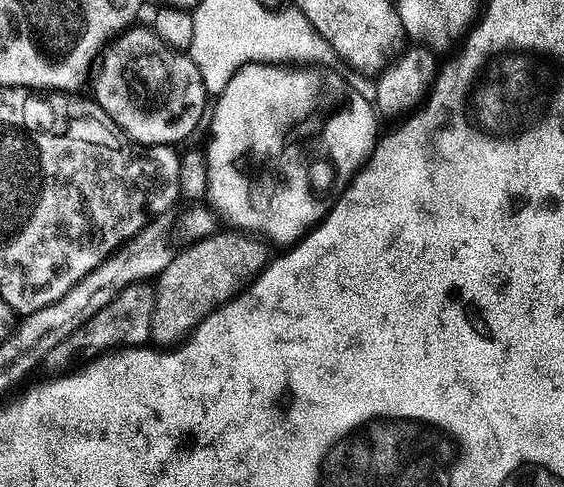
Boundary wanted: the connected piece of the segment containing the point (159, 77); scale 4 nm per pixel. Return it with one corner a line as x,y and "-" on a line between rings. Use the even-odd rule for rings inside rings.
137,28
125,29
104,46
91,97
128,140
138,145
176,146
177,141
196,131
201,116
203,121
207,113
207,94
199,67
188,52
173,49
152,28

